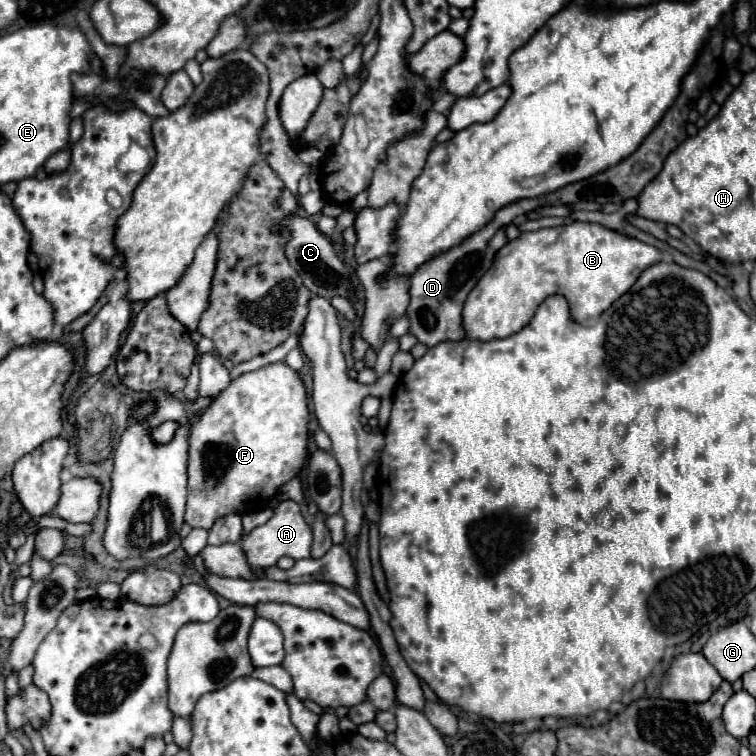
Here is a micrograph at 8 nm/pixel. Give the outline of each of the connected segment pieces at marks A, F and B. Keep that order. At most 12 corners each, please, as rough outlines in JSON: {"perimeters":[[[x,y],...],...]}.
{"perimeters":[[[295,501],[239,541],[249,567],[305,559],[311,527]],[[285,363],[233,379],[189,433],[185,523],[261,508],[307,457]],[[597,223],[521,233],[463,309],[509,337],[551,295],[595,319],[663,253]]]}

